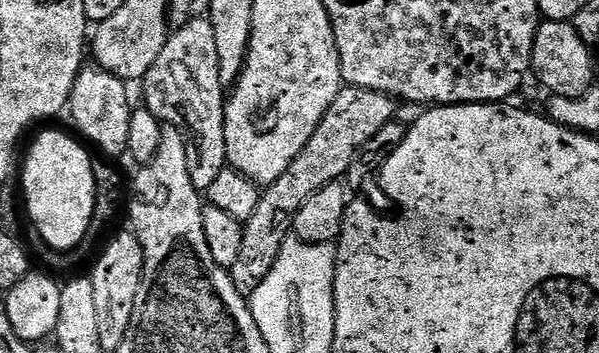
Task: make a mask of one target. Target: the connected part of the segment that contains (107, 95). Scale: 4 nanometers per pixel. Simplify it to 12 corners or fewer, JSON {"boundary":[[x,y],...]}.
{"boundary":[[97,65],[76,77],[68,115],[106,157],[128,145],[127,84]]}

